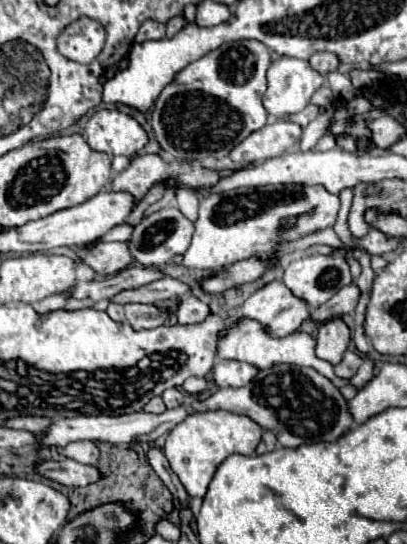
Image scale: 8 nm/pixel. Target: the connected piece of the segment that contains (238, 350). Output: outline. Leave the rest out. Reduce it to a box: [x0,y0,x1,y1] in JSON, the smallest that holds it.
[216,319,336,380]

